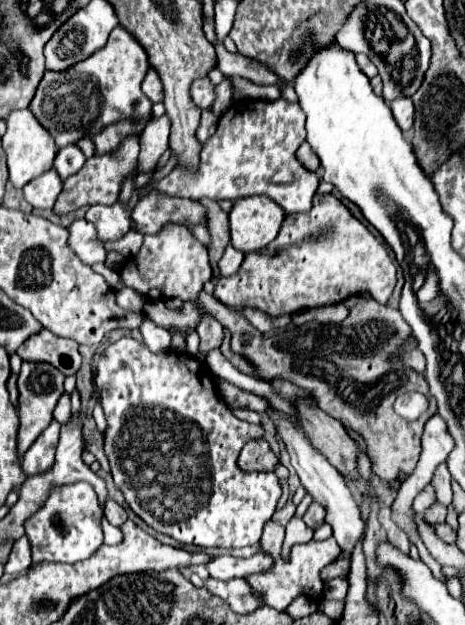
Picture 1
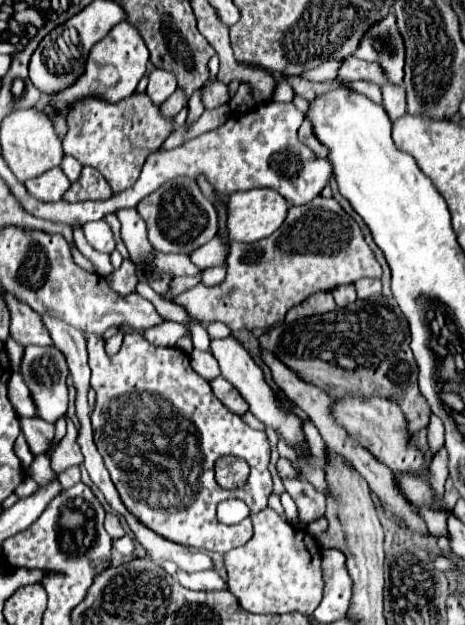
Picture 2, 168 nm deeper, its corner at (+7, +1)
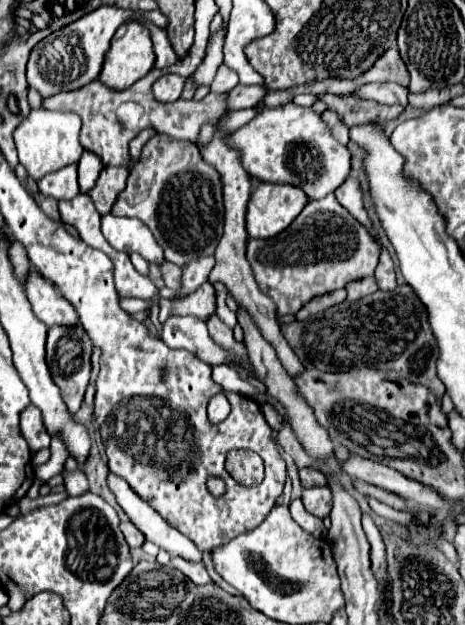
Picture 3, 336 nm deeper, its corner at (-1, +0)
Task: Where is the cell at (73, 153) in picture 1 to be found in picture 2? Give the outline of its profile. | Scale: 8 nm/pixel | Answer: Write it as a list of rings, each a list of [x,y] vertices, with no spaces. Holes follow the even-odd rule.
[[[64,156],[64,160],[62,160],[60,168],[62,168],[62,172],[68,176],[68,180],[70,180],[70,182],[74,182],[74,180],[80,176],[82,164],[80,164],[80,162],[76,162],[76,158],[72,158],[72,156]]]

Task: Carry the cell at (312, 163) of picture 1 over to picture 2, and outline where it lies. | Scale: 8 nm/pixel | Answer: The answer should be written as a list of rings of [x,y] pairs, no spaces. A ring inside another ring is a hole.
[[[308,120],[300,126],[300,130],[298,130],[298,138],[300,138],[300,142],[306,144],[316,156],[326,158],[326,150],[324,150],[324,146],[320,146],[320,142],[316,142],[316,136],[312,134],[312,128],[308,126]]]

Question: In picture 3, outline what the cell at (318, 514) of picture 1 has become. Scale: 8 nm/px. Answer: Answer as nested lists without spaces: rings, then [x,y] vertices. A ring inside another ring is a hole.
[[[312,487],[312,489],[304,489],[302,493],[302,501],[308,513],[324,519],[326,515],[330,515],[330,507],[332,507],[332,493],[330,487]]]

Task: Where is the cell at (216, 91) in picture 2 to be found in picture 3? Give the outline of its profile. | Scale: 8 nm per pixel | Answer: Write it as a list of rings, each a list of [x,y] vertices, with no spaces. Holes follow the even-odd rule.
[[[236,85],[228,93],[228,107],[230,109],[248,109],[256,107],[266,95],[266,89],[262,85]]]

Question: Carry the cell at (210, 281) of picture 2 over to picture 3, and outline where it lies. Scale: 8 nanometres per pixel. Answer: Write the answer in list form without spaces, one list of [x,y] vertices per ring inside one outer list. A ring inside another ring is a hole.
[[[220,282],[213,284],[213,286],[217,294],[216,314],[222,322],[224,322],[230,328],[233,328],[238,322],[236,314],[233,311],[231,311],[226,304],[227,289]]]

